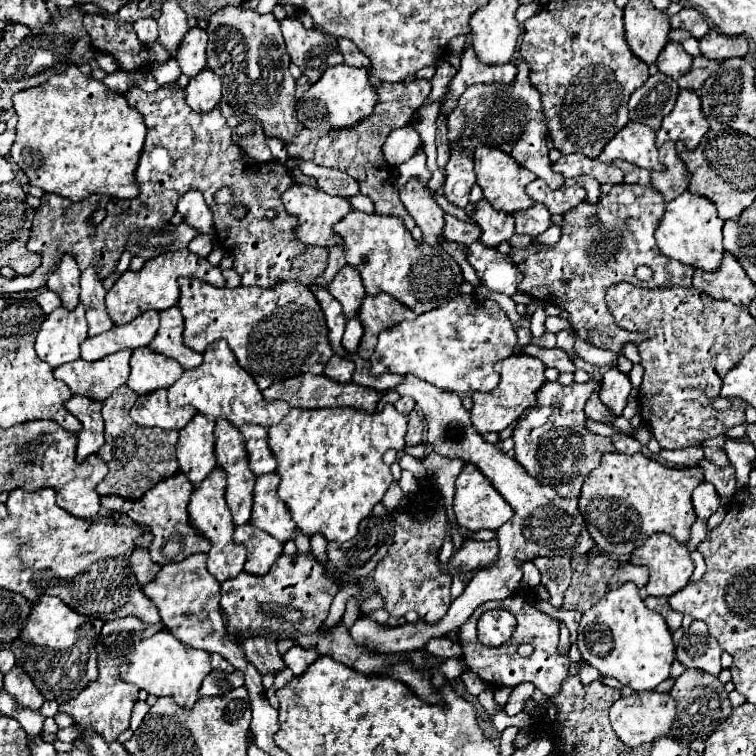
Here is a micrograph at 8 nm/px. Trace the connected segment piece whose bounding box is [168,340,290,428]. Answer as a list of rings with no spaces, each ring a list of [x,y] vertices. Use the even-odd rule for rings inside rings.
[[[226,340],[212,342],[204,352],[204,362],[198,368],[184,370],[184,374],[176,380],[176,384],[168,388],[168,402],[172,406],[194,406],[198,412],[206,414],[210,420],[216,420],[222,416],[230,420],[234,426],[260,424],[270,428],[272,424],[278,424],[290,410],[290,406],[284,400],[266,402],[262,398],[260,388],[256,386],[252,376],[240,368]]]

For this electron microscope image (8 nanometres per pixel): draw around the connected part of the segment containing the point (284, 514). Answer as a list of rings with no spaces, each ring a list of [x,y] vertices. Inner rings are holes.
[[[276,472],[262,474],[256,478],[254,508],[252,508],[250,522],[284,544],[292,540],[296,532],[296,524],[286,504],[282,504],[278,496],[278,482],[280,482],[280,476]]]

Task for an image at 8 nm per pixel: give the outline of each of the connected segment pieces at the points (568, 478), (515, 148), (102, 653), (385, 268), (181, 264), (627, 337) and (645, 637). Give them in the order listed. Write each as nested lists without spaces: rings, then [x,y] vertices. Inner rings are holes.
[[[588,380],[586,384],[570,384],[562,386],[558,382],[546,382],[536,392],[536,404],[526,410],[516,422],[512,432],[516,460],[524,466],[524,470],[540,480],[540,484],[548,484],[566,498],[578,498],[584,478],[600,466],[600,458],[606,452],[612,452],[610,440],[586,440],[592,432],[586,428],[584,404],[588,396],[598,390],[600,384],[596,380]]]
[[[524,58],[516,60],[516,68],[518,68],[518,74],[512,84],[472,84],[468,90],[464,90],[464,94],[458,98],[456,108],[448,114],[448,140],[452,148],[460,146],[466,120],[470,120],[472,132],[468,136],[468,146],[464,148],[470,156],[478,142],[498,148],[510,154],[518,164],[534,172],[538,178],[546,180],[546,184],[552,190],[556,190],[564,184],[564,178],[552,172],[550,168],[548,148],[546,148],[548,130],[542,114],[540,92],[528,80],[528,62]]]
[[[126,616],[126,618],[116,618],[104,622],[104,628],[100,632],[100,640],[96,642],[96,652],[98,652],[98,678],[90,682],[76,698],[68,700],[66,704],[60,706],[60,712],[66,712],[74,718],[76,724],[90,726],[96,730],[104,740],[114,742],[124,730],[128,730],[130,724],[130,712],[134,702],[138,700],[140,688],[134,684],[128,684],[120,680],[118,668],[124,662],[126,654],[134,650],[134,646],[142,640],[142,632],[148,628],[140,618],[136,616]]]
[[[350,210],[334,224],[334,232],[344,240],[346,262],[360,270],[366,294],[386,292],[416,314],[440,308],[460,294],[464,278],[456,260],[436,246],[416,242],[400,218]]]
[[[176,250],[176,252],[168,252],[162,256],[156,256],[152,260],[148,260],[144,264],[142,270],[138,272],[130,272],[126,270],[124,274],[120,274],[120,278],[114,282],[114,286],[108,290],[106,294],[106,310],[110,314],[110,318],[114,320],[114,324],[124,324],[134,320],[138,314],[142,314],[144,310],[166,310],[170,306],[176,304],[178,298],[178,284],[176,280],[180,276],[186,278],[196,278],[202,282],[208,282],[212,286],[224,286],[224,278],[218,266],[212,266],[206,258],[186,250]]]
[[[604,184],[602,196],[596,208],[588,208],[584,216],[598,214],[600,222],[594,228],[586,226],[586,218],[578,218],[578,208],[564,214],[562,238],[556,246],[538,246],[526,250],[512,250],[512,260],[518,264],[524,280],[518,290],[542,300],[546,304],[556,304],[570,314],[570,324],[576,334],[592,346],[620,352],[624,342],[640,344],[646,334],[628,332],[620,328],[606,306],[606,292],[616,282],[630,282],[644,288],[668,288],[668,286],[692,286],[692,272],[688,264],[668,258],[660,252],[654,240],[654,228],[664,214],[666,202],[662,192],[652,184]],[[636,266],[648,266],[654,270],[654,278],[642,282],[634,276]]]
[[[626,582],[620,588],[606,592],[582,614],[578,626],[578,648],[582,652],[582,660],[594,666],[602,676],[616,678],[636,692],[654,690],[664,682],[670,676],[674,660],[672,634],[664,618],[644,606],[634,582]]]

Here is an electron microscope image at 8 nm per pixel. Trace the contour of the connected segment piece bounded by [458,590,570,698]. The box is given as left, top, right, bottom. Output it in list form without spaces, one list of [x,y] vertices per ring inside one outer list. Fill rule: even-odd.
[[[520,590],[520,592],[514,592],[512,596],[508,596],[508,600],[488,602],[484,606],[480,606],[468,618],[468,622],[460,626],[458,644],[462,646],[462,660],[468,666],[468,670],[474,672],[492,690],[502,688],[502,686],[518,686],[522,682],[532,682],[538,690],[542,690],[550,698],[550,696],[554,696],[560,690],[560,684],[562,684],[564,676],[568,676],[570,656],[558,652],[558,636],[560,636],[558,622],[554,618],[550,618],[548,614],[544,614],[542,610],[538,610],[534,606],[534,602],[536,602],[536,596],[534,596],[532,590]],[[494,608],[504,608],[504,610],[512,612],[518,624],[514,628],[512,638],[508,642],[504,642],[502,646],[484,646],[476,638],[476,622],[478,622],[478,618],[486,610],[494,610]],[[524,642],[528,642],[528,644],[534,646],[534,652],[528,658],[520,658],[516,654],[518,644],[524,644]]]

